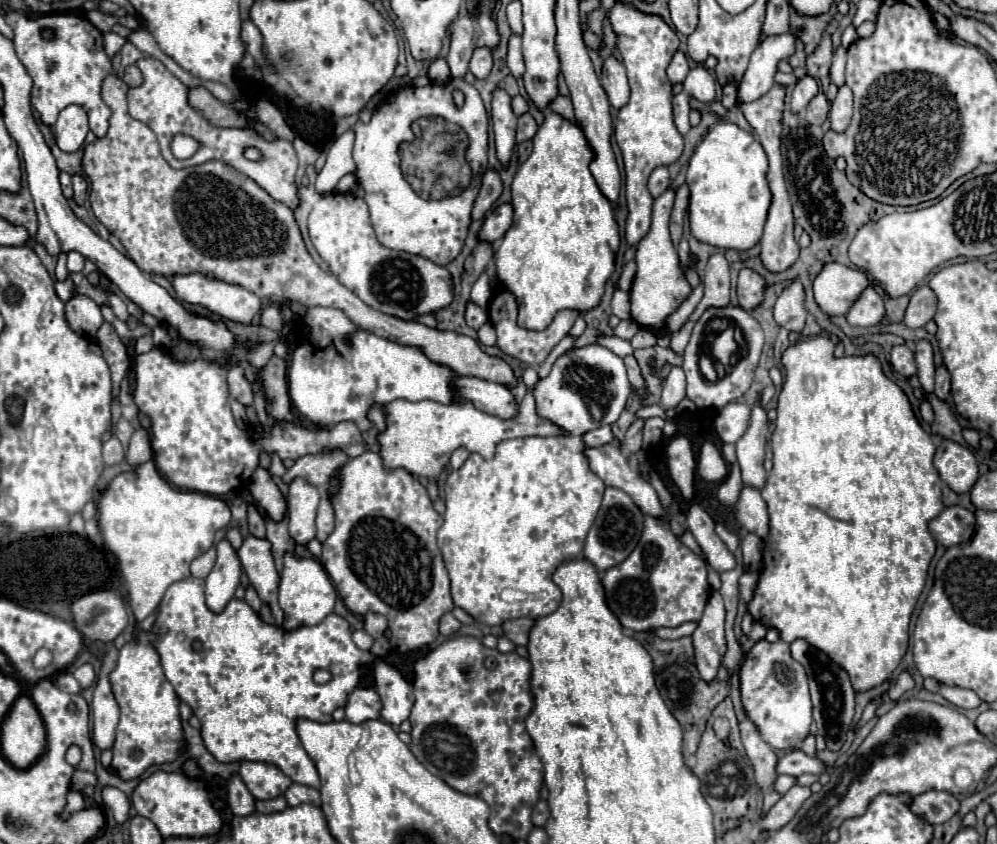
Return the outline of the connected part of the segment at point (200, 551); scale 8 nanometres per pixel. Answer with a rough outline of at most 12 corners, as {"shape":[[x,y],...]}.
{"shape":[[154,461],[98,499],[138,623],[230,523]]}

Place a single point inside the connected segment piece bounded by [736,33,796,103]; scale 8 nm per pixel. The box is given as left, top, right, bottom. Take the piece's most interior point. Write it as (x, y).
(758, 79)

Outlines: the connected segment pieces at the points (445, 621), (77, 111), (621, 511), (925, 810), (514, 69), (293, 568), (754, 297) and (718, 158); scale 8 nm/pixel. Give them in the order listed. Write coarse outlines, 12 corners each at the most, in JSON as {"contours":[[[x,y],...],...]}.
{"contours":[[[452,613],[440,619],[444,637],[456,635],[462,623]],[[68,105],[52,127],[62,151],[84,147],[86,111]],[[606,487],[582,555],[602,575],[634,551],[644,515]],[[936,789],[916,795],[910,811],[930,825],[958,811],[954,795]],[[520,37],[508,41],[508,69],[514,79],[524,75]],[[284,555],[278,601],[282,629],[316,625],[336,589],[324,567]],[[750,269],[738,277],[742,309],[762,303],[764,279]],[[730,121],[686,173],[692,235],[758,245],[772,201],[760,141]]]}

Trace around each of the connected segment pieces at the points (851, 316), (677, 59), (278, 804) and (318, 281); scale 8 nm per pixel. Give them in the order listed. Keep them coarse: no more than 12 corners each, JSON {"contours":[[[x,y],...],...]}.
{"contours":[[[872,287],[846,313],[854,327],[876,325],[884,301]],[[678,49],[666,69],[670,83],[682,83],[690,71],[688,57]],[[286,799],[256,801],[258,813],[264,815],[284,811]],[[110,73],[94,215],[144,273],[200,271],[518,385],[476,339],[390,317],[222,161],[172,169]]]}

